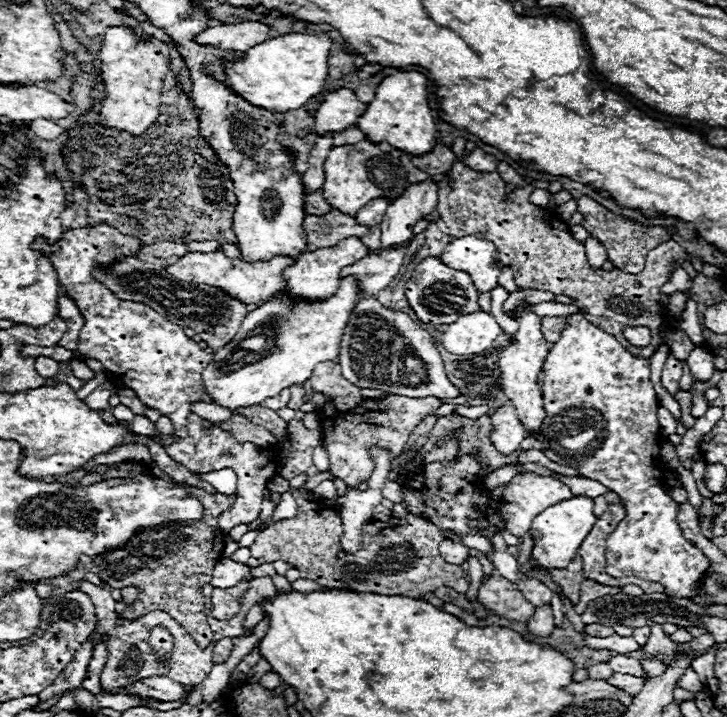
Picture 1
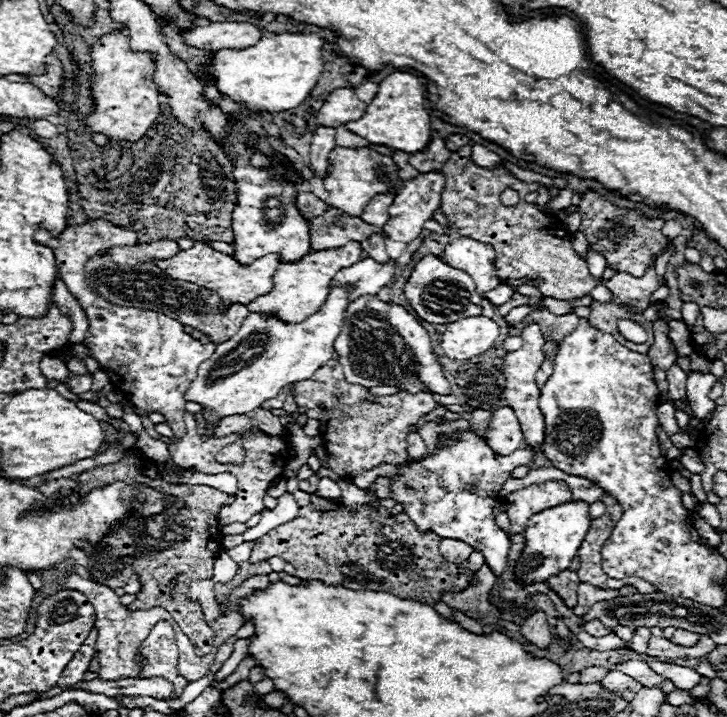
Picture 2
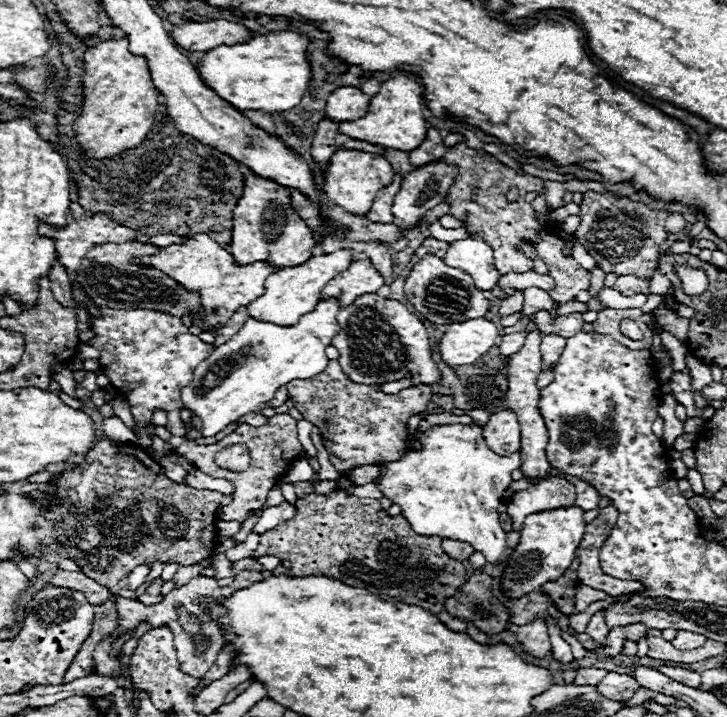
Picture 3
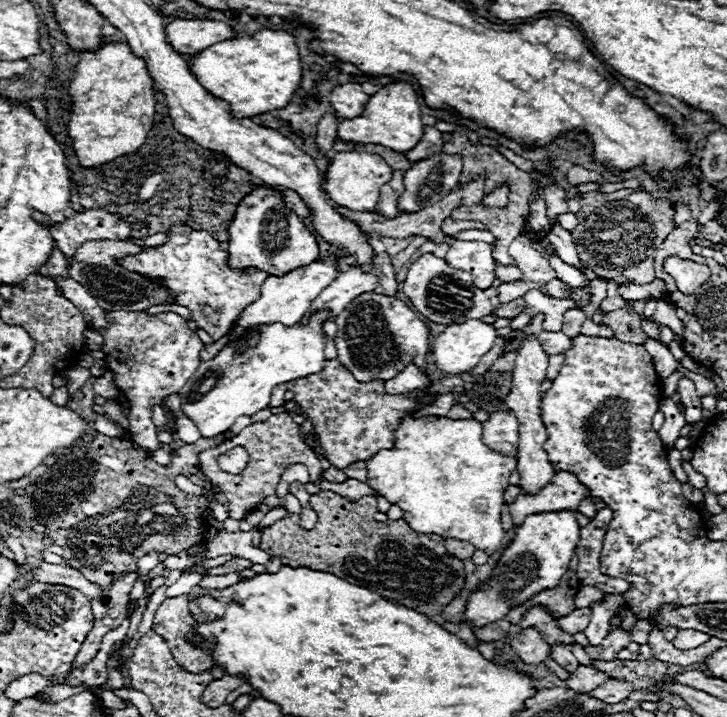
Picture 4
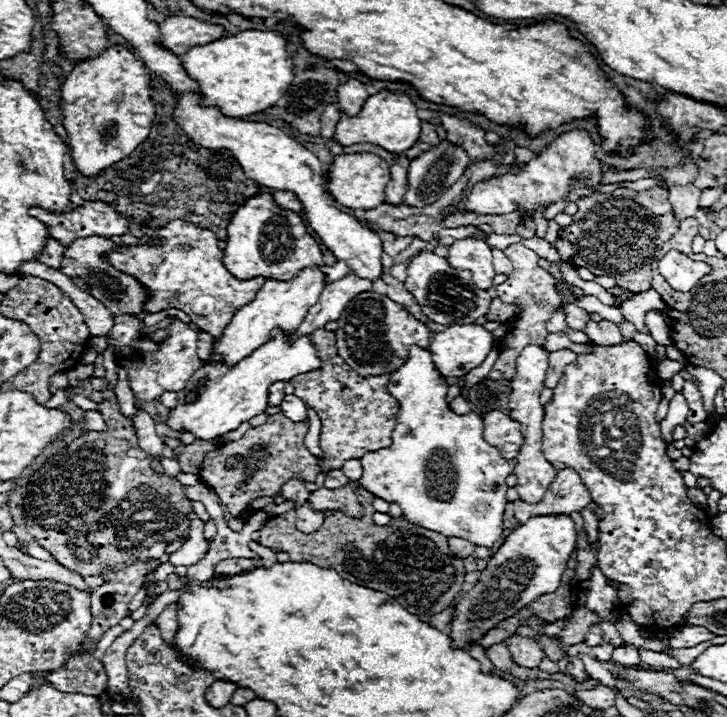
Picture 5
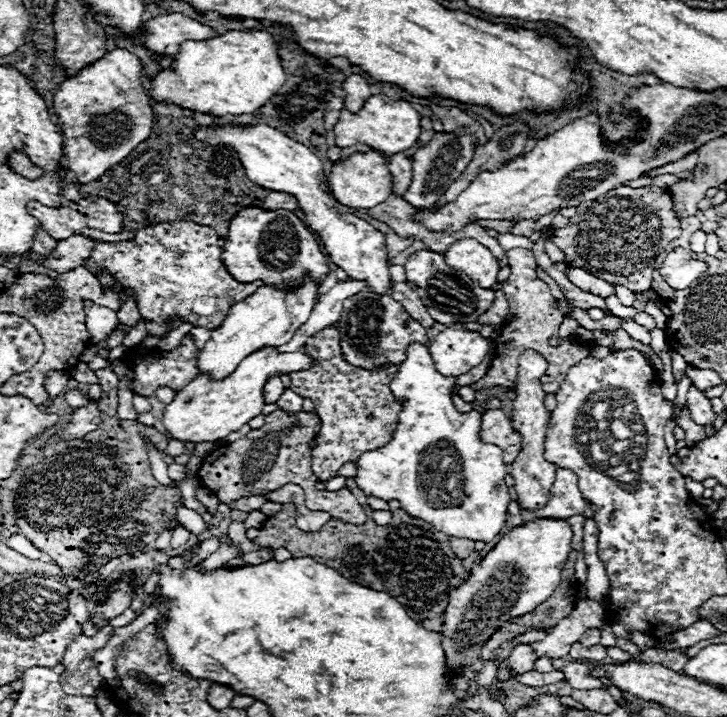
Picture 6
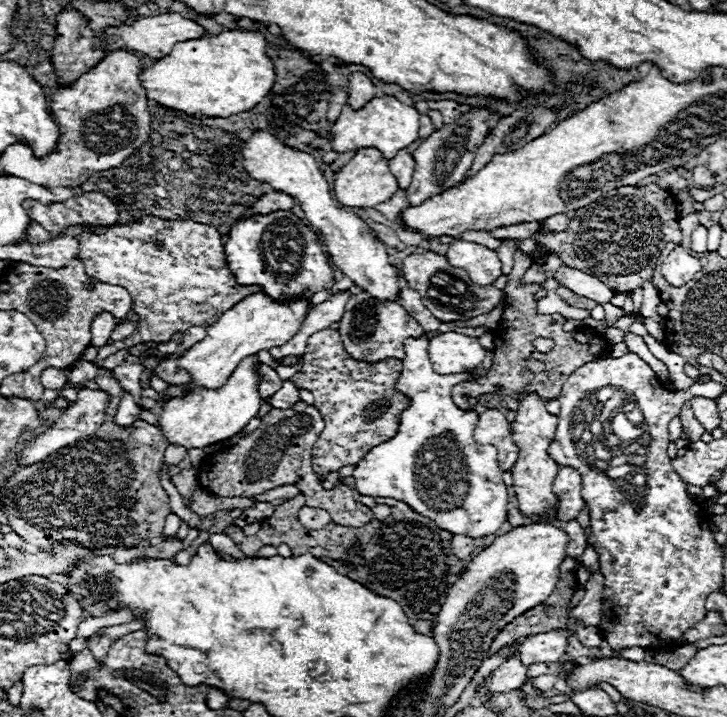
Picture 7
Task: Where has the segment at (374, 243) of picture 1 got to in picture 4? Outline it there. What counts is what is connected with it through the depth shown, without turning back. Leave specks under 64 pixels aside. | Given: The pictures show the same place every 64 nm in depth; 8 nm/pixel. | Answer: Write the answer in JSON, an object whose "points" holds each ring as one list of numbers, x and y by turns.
{"points":[[376,254,374,262,376,262,374,274,378,274,378,280,384,286,384,294,386,296,396,296,396,292,398,292,398,280,396,280,396,272,394,272,394,268,390,264,390,258,384,258,384,256]]}

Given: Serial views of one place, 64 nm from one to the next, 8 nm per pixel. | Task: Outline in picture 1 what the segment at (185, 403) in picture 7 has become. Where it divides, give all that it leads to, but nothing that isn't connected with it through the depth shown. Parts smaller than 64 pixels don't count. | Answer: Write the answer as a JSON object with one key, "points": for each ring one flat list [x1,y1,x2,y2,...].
{"points":[[344,278,334,296,316,304,292,304,282,294,272,298,248,312,238,334,214,352,210,366,202,370,202,388,214,404,236,412,238,408,256,406,266,398,278,396,282,388,306,382,316,364,338,358,338,342,358,298,354,278]]}

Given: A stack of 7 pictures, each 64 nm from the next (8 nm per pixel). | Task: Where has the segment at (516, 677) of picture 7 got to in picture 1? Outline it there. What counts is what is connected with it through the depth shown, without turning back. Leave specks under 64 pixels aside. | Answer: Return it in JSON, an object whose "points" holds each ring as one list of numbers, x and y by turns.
{"points":[[540,606,536,608,534,616,526,622,528,632,536,638,548,638,554,630,554,616,552,616,552,608,550,606]]}

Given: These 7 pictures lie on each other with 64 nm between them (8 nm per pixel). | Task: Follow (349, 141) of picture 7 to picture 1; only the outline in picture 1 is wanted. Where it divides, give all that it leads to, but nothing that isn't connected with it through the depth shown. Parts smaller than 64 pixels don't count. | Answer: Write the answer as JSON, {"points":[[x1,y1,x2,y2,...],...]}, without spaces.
{"points":[[398,72,384,78,376,88,374,100,354,126,364,132,370,142,388,142,390,146,414,156,430,152,436,142,438,128,428,106,426,76,420,72]]}

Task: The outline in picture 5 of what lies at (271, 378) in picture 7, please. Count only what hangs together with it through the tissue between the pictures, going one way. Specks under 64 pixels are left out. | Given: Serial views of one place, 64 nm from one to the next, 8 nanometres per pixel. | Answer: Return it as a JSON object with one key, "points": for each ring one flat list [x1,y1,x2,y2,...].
{"points":[[274,382,274,386,270,386,268,390,270,406,280,406,282,398,284,398,284,382]]}

